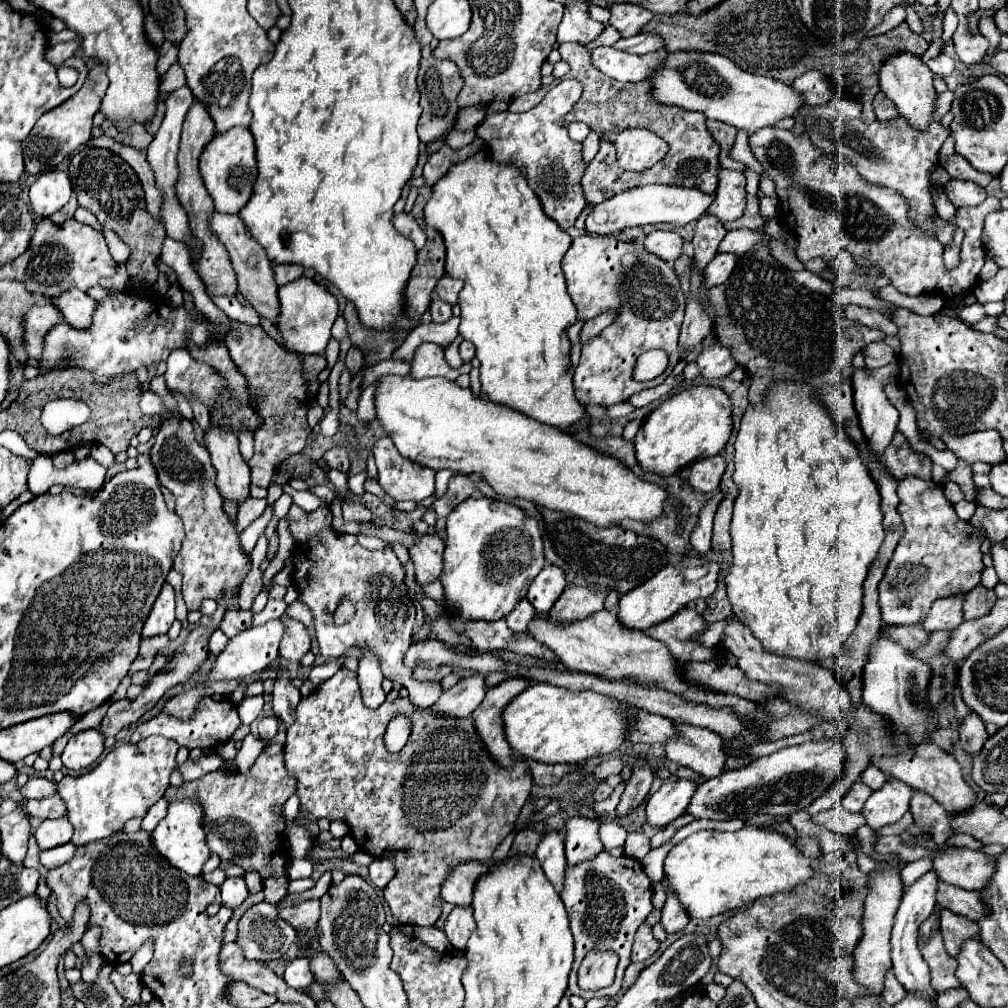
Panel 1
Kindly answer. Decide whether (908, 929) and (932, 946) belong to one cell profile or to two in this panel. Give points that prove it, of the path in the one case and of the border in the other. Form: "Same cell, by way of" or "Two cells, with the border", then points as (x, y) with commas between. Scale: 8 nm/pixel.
Two cells, with the border (929, 967), (918, 949), (917, 942), (920, 925), (930, 917), (937, 904)

